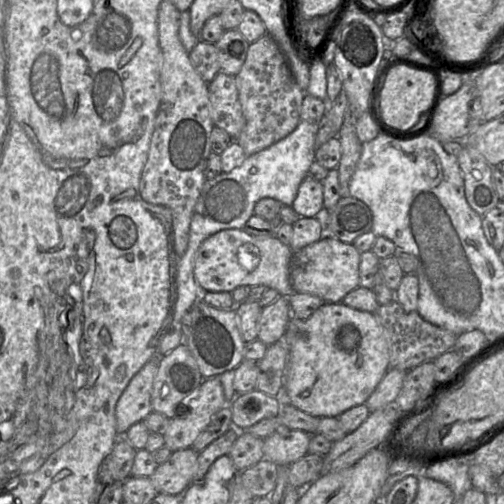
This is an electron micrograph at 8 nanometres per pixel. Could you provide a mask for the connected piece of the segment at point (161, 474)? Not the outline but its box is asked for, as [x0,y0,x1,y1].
[149,447,199,496]

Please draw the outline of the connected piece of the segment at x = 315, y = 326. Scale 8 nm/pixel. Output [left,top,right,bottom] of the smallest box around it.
[285,302,389,417]

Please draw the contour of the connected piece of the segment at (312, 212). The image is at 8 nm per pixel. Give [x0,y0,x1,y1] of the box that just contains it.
[292,175,326,217]

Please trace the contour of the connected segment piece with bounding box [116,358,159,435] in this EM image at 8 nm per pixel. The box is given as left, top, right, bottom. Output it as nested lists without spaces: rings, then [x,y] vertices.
[[[159,358],[149,360],[130,380],[116,404],[116,431],[125,435],[137,422],[143,421],[152,412],[152,389],[159,367]]]

